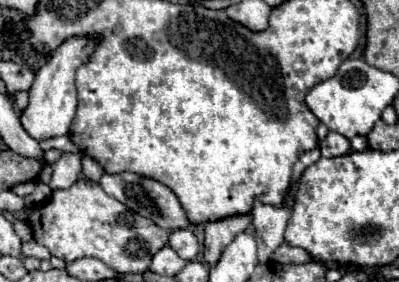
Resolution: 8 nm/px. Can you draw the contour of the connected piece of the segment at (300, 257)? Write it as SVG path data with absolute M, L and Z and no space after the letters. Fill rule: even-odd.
M282 244L274 256L272 256L274 262L280 262L280 264L304 264L304 262L312 262L312 254L304 248L298 248L298 246L290 246L290 244Z

